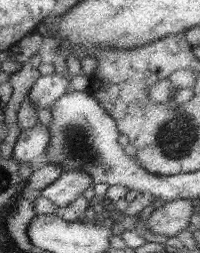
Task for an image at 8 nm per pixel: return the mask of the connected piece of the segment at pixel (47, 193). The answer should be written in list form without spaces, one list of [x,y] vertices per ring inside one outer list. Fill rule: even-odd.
[[[78,170],[62,172],[57,180],[40,191],[40,197],[60,208],[81,197],[91,183],[92,180]]]

